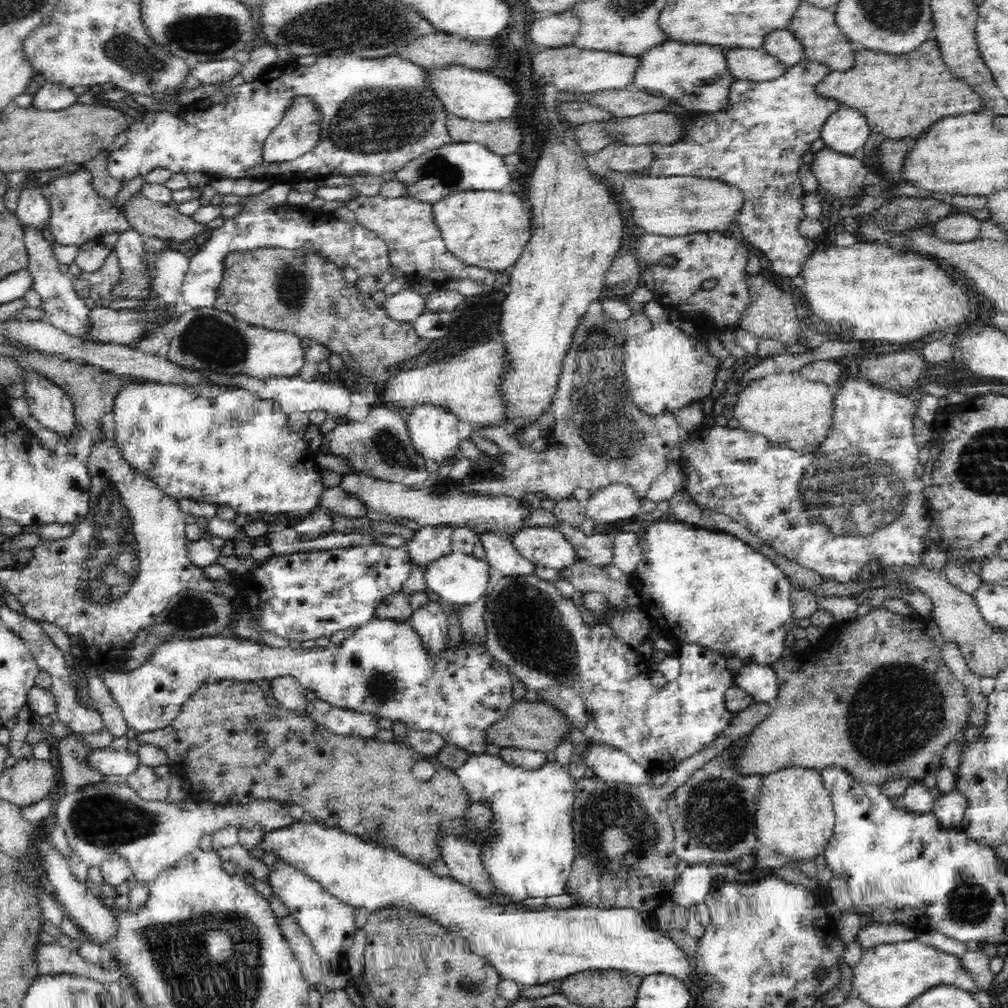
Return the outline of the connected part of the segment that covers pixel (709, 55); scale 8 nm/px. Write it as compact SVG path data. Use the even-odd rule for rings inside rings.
M665 40L636 56L636 68L628 87L652 94L661 92L662 96L689 112L706 112L722 109L726 105L728 84L732 80L734 77L726 70L723 48Z

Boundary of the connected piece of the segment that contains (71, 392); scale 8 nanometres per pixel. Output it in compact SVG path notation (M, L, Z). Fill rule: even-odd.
M34 352L24 354L26 367L32 367L48 377L54 384L59 385L64 392L71 398L74 407L74 431L76 433L86 430L90 432L92 446L104 442L105 437L102 433L102 418L111 411L112 398L118 388L118 377L109 376L104 369L93 365L80 366L71 361L62 360L58 356L52 356L51 359L44 359L42 354Z

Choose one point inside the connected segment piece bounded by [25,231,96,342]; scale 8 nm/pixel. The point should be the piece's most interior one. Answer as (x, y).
(65, 311)

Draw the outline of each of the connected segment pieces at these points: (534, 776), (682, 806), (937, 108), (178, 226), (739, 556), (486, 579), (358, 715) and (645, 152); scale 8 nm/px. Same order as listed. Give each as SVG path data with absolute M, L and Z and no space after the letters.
M482 753L471 754L466 764L455 772L469 804L485 804L491 813L486 840L478 844L479 858L486 871L491 894L512 898L517 900L517 903L528 898L552 898L564 894L575 858L574 836L570 825L576 782L570 776L568 768L560 766L557 761L546 760L538 768L525 769L506 764L500 756Z
M724 750L717 757L710 759L697 772L694 772L682 787L677 789L676 803L678 803L678 816L674 820L675 854L679 860L684 860L691 865L720 864L734 865L744 854L750 853L758 847L754 833L755 817L758 801L758 782L761 776L744 777L737 774L732 765L728 765L730 750Z
M934 40L922 42L916 50L902 56L886 56L882 52L872 50L854 51L853 54L850 68L844 72L830 71L814 86L814 93L822 99L834 100L840 107L856 109L866 118L870 132L882 134L886 138L906 138L906 136L918 138L930 124L934 124L944 116L982 111L978 94L974 94L966 84L954 78L950 70L944 68Z
M140 192L122 206L131 228L144 237L164 238L170 242L188 242L198 236L210 236L212 228L196 222L190 215L182 215L177 209L161 205L146 198Z
M663 518L661 520L654 520L650 526L641 530L638 538L638 546L640 550L640 560L636 564L633 572L629 576L629 584L638 593L641 602L638 608L644 611L644 615L648 617L648 622L652 627L658 627L662 637L667 641L678 641L682 645L697 644L698 646L713 648L722 653L723 656L737 656L742 660L743 664L762 664L773 665L781 659L781 654L784 652L784 638L788 630L792 630L792 609L790 609L790 594L792 594L793 587L790 582L784 577L784 573L764 555L756 553L752 547L743 543L742 540L730 535L722 533L708 532L702 529L686 527L677 521Z
M451 551L446 556L431 562L424 577L430 590L436 592L440 600L462 609L486 598L493 585L490 571L490 563L486 560Z
M316 698L308 703L304 714L310 715L318 724L340 736L374 739L380 728L378 717L370 712L336 708L329 702Z
M610 143L595 154L614 172L644 172L650 164L650 148L646 145L618 145Z

